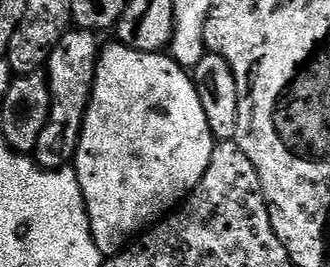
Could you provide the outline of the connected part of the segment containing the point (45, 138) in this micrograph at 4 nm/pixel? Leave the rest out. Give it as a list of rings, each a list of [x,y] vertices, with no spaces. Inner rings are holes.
[[[71,29],[65,31],[56,41],[56,49],[52,49],[50,60],[44,68],[50,92],[52,93],[52,109],[48,117],[48,125],[44,125],[44,133],[40,133],[40,141],[36,141],[33,160],[45,171],[59,171],[62,167],[73,164],[76,149],[80,145],[80,133],[84,125],[86,110],[94,92],[94,82],[98,73],[100,58],[99,36],[93,31]]]

